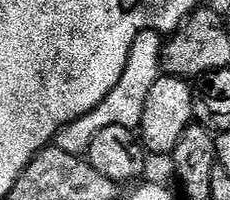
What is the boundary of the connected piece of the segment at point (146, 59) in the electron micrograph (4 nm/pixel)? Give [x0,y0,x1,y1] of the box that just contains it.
[55,29,163,156]

